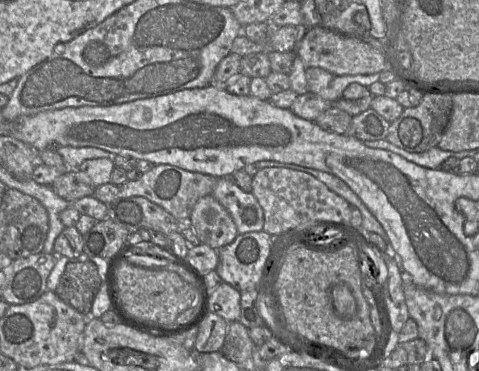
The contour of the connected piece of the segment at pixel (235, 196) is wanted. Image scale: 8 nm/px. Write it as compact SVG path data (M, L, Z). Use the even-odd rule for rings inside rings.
M222 177L212 195L229 212L239 234L263 230L263 209L252 192L244 192L228 177Z

